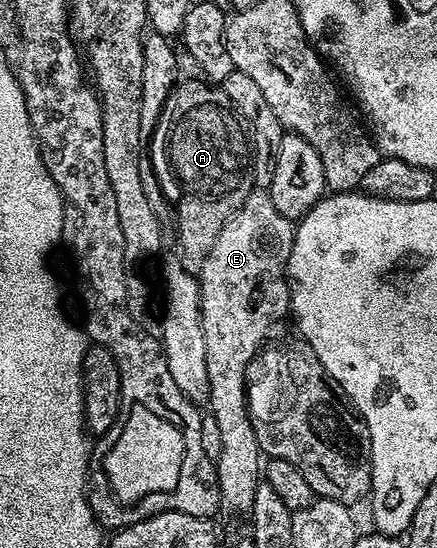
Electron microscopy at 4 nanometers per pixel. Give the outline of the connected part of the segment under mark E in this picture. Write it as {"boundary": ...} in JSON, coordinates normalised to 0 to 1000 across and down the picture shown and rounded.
{"boundary":[[[604,347],[572,349],[565,367],[510,411],[455,504],[460,518],[460,591],[465,622],[474,622],[474,695],[478,697],[476,748],[501,774],[501,834],[492,841],[506,925],[517,932],[577,934],[584,892],[602,874],[602,832],[570,766],[565,686],[570,662],[618,622],[645,617],[652,595],[664,595],[661,513],[652,485],[670,445],[673,401],[648,396]]]}

